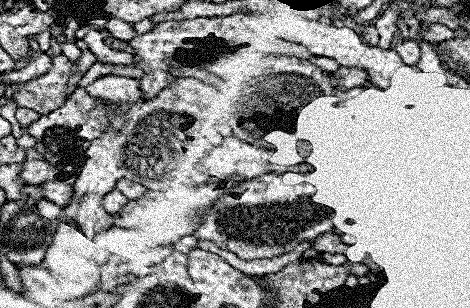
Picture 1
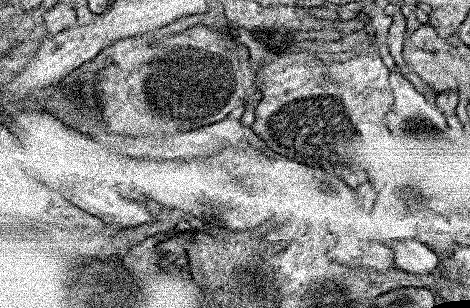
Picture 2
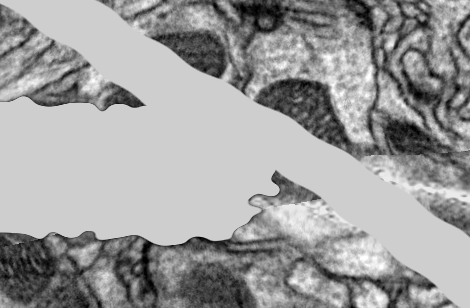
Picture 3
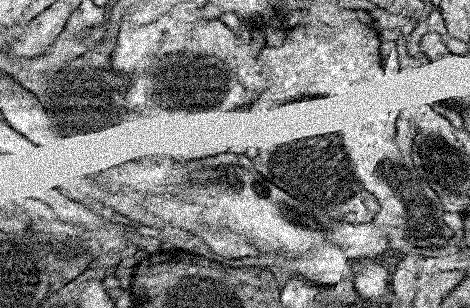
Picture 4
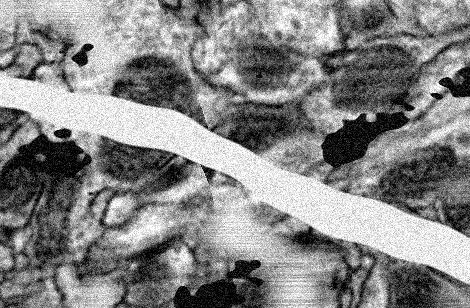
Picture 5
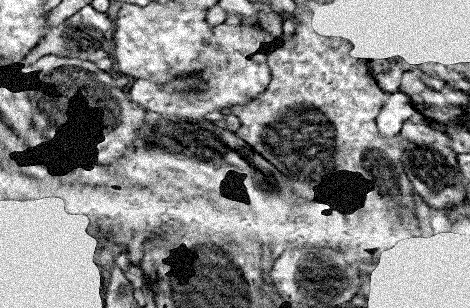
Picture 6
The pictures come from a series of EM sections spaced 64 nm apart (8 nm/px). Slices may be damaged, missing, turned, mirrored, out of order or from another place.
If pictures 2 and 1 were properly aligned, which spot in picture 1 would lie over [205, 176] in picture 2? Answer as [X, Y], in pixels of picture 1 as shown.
[261, 193]

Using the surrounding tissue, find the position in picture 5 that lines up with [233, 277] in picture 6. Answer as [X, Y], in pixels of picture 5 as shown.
[250, 293]

